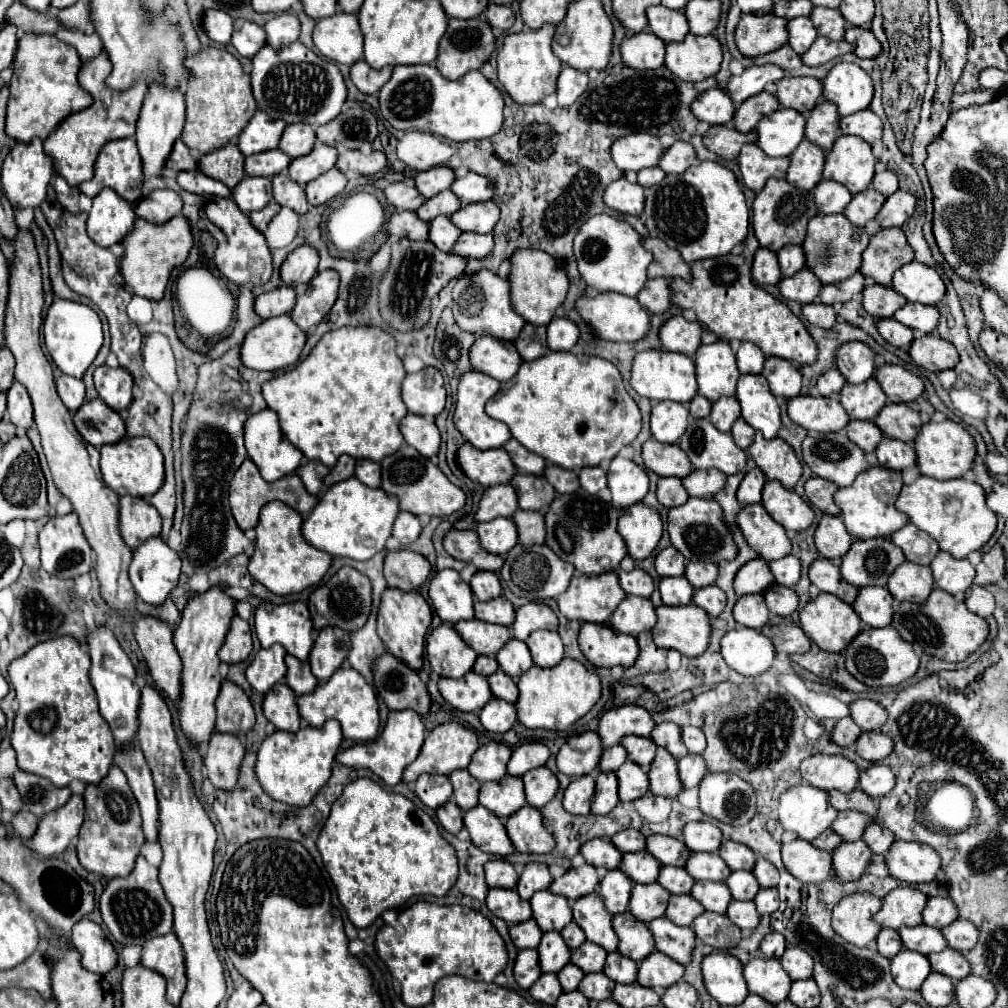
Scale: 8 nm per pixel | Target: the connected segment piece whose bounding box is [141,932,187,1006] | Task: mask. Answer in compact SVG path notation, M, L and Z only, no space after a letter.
M173 932L165 936L157 936L145 942L141 964L163 974L167 980L167 1000L173 1006L179 1006L179 1000L185 992L187 976L183 962L183 948Z

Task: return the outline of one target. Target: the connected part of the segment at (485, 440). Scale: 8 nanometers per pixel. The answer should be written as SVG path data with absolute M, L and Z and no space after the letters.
M469 370L461 376L461 382L459 382L459 390L457 390L457 406L455 406L455 426L457 430L463 434L465 440L469 440L475 448L479 450L485 450L485 448L501 448L509 438L511 438L511 432L509 428L499 422L499 420L493 420L485 414L485 402L495 396L499 390L499 382L495 378L489 378L487 374L483 372L477 372L477 370Z

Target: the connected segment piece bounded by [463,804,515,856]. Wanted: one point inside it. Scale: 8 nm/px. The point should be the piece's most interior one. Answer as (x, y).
(487, 831)

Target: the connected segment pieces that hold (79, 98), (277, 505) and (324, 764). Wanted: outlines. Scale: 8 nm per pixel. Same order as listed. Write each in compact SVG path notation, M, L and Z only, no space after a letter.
M25 34L19 40L15 74L9 82L11 96L7 102L5 132L19 142L29 142L35 136L45 140L67 116L87 108L93 98L81 90L77 82L79 70L81 58L71 44L53 34Z
M269 502L261 510L261 518L257 524L257 540L255 540L255 554L249 562L251 576L261 582L265 588L269 588L273 594L285 596L285 594L297 594L305 588L317 586L321 578L331 568L333 558L311 546L303 534L301 534L303 518L293 510L291 506L285 506L283 502Z
M329 720L321 728L305 726L295 734L279 730L273 732L263 740L257 752L255 772L263 790L273 800L285 802L289 806L309 806L309 802L313 802L313 798L317 796L317 790L321 790L321 786L325 786L325 782L331 778L333 762L341 742L343 734L337 720Z

